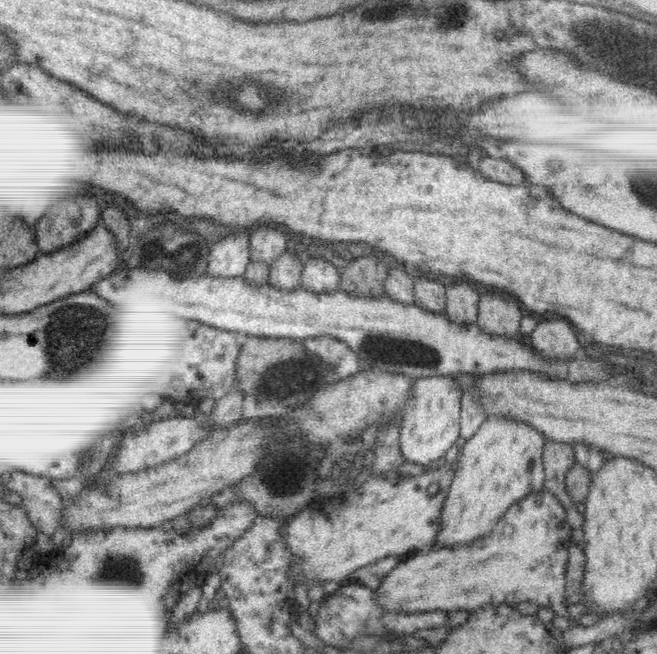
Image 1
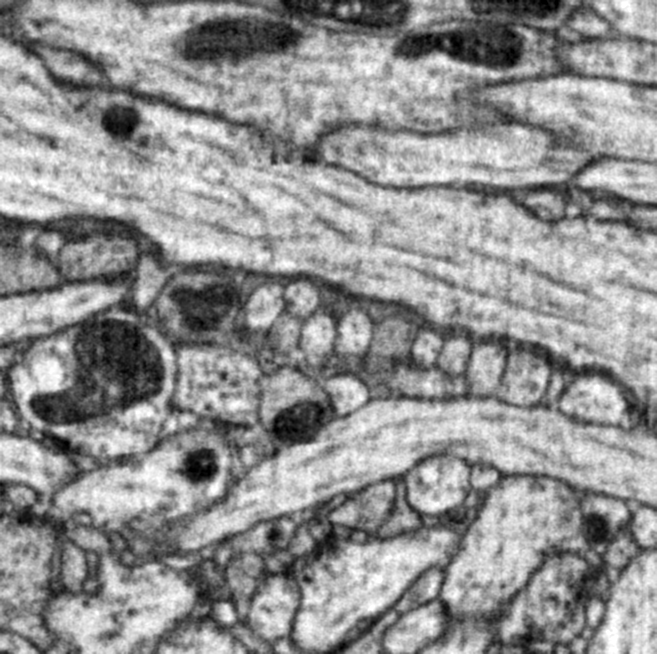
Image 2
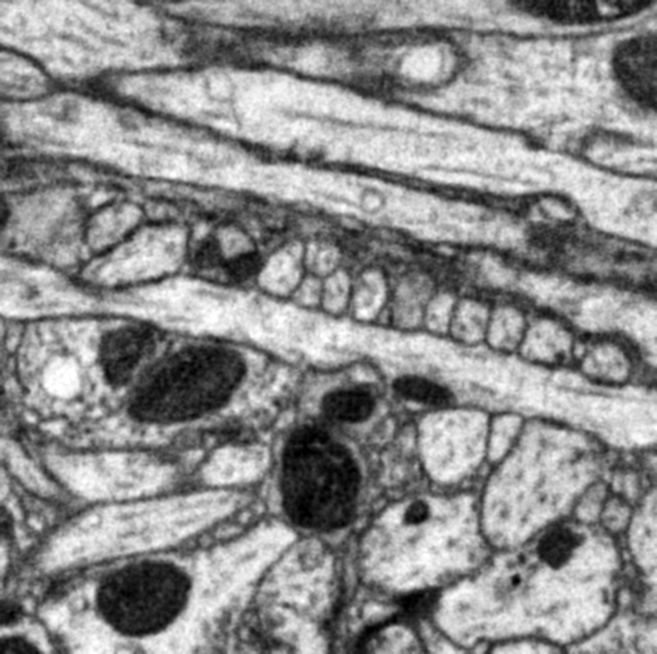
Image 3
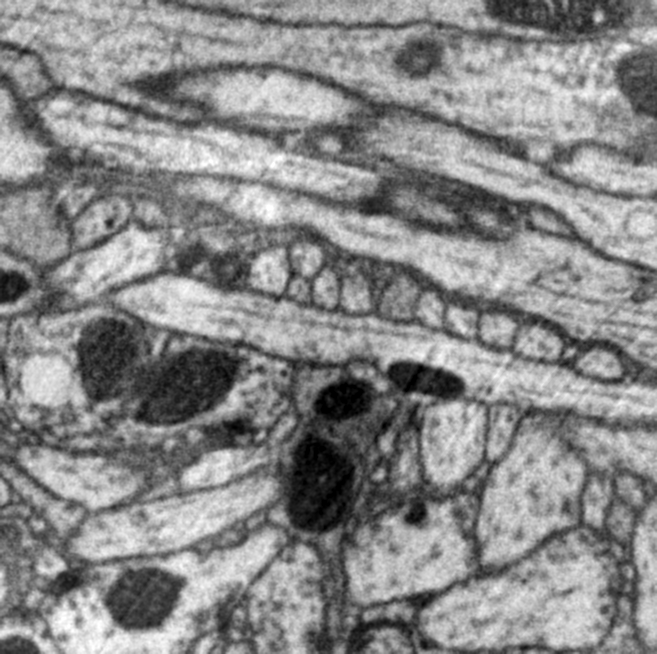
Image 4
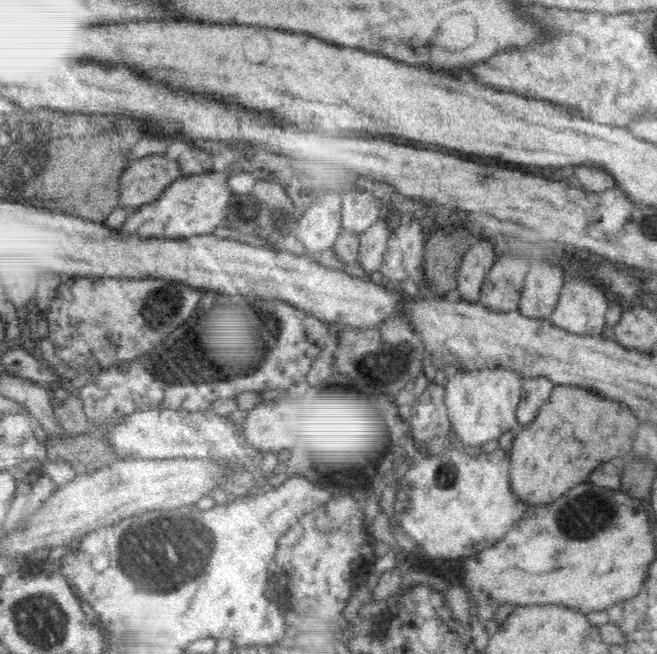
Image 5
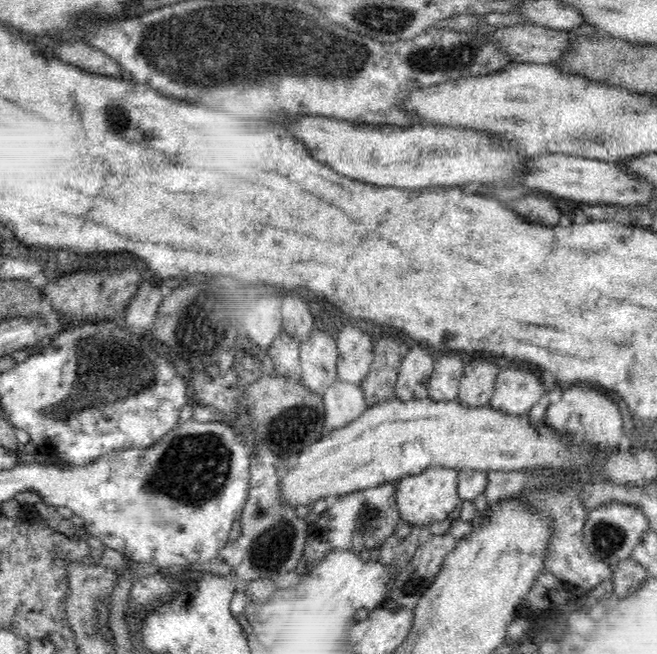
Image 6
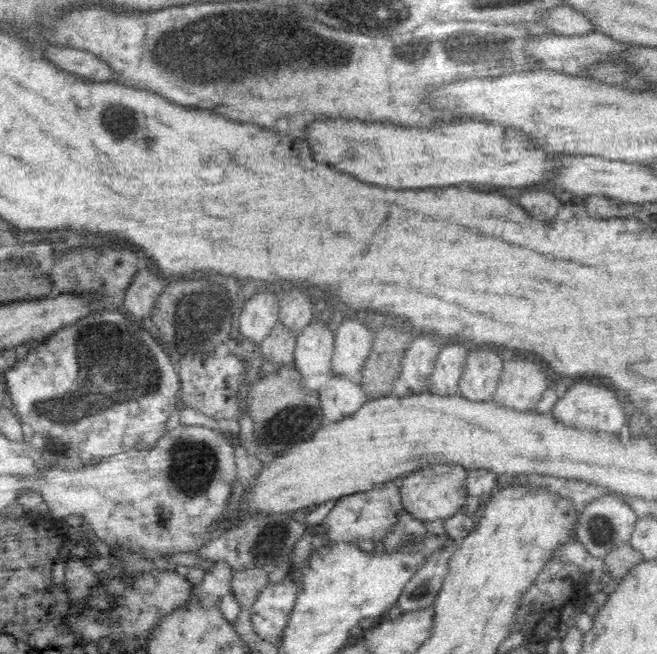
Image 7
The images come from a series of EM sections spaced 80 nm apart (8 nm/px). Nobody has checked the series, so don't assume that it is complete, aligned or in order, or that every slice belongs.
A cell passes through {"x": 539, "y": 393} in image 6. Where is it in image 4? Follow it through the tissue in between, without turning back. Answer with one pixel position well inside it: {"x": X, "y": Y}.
{"x": 539, "y": 341}

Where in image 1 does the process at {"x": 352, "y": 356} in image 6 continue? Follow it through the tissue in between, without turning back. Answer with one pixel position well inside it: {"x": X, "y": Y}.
{"x": 321, "y": 274}

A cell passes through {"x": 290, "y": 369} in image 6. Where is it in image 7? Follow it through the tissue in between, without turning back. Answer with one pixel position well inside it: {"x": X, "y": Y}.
{"x": 280, "y": 345}

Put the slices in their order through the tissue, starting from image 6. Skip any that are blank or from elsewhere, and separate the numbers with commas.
6, 7, 2, 1, 4, 3, 5

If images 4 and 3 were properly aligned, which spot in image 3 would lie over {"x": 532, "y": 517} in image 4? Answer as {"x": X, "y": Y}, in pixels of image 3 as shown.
{"x": 529, "y": 520}

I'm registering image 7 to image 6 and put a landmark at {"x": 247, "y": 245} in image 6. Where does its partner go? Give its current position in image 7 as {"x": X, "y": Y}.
{"x": 242, "y": 252}

